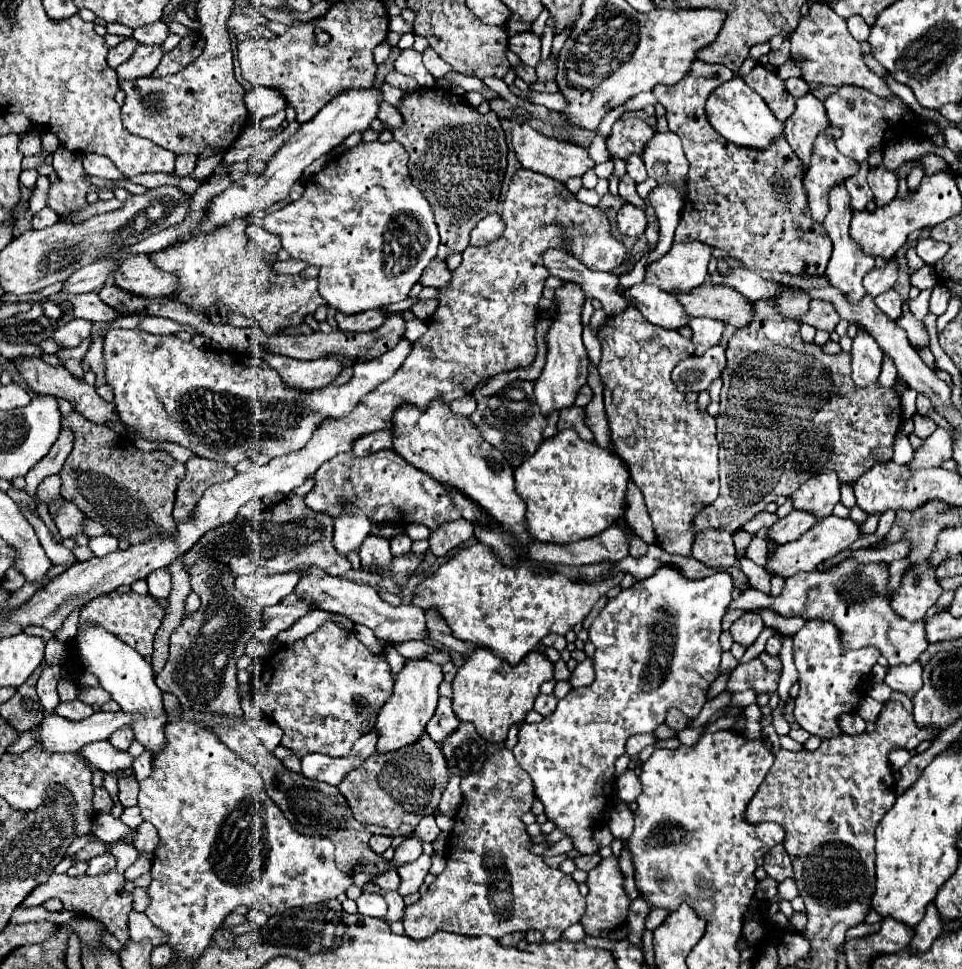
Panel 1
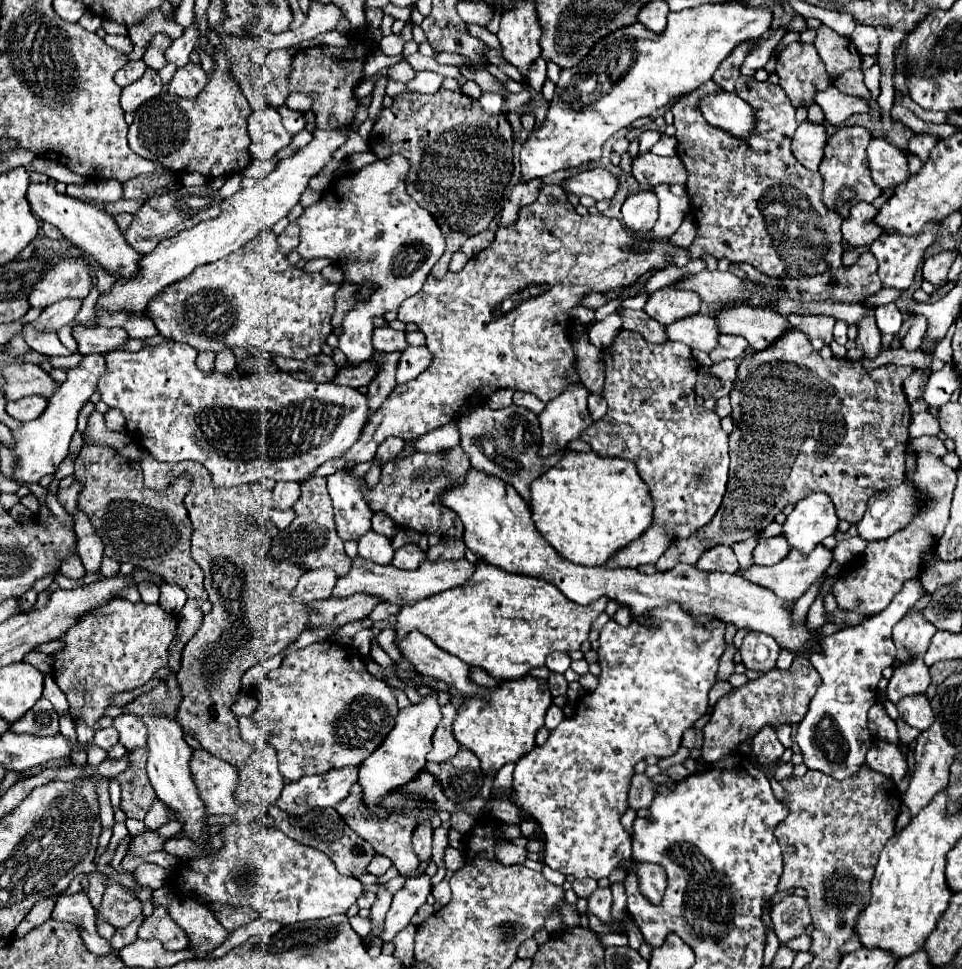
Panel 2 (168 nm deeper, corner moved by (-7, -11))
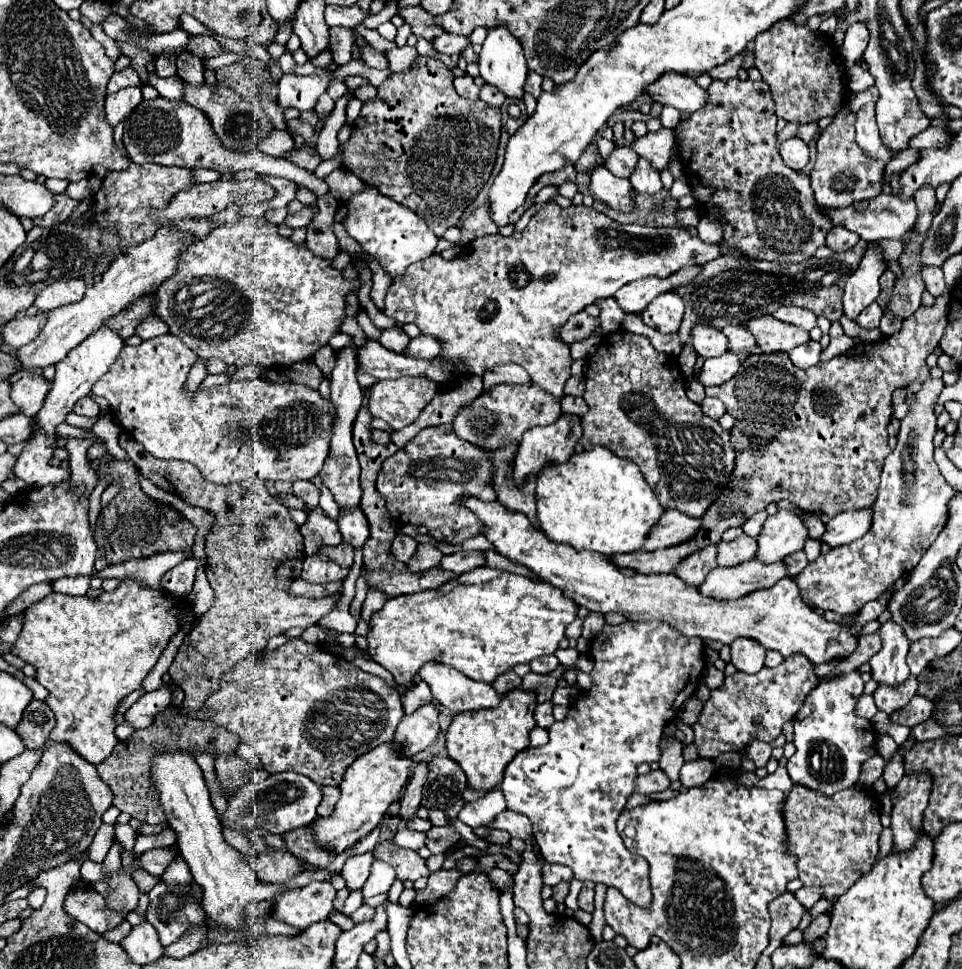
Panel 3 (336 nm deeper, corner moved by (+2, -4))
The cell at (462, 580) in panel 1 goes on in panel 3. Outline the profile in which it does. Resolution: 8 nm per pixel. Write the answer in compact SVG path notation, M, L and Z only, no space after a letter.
M487 566L461 574L457 580L443 584L439 590L423 590L417 594L405 594L389 598L381 610L373 612L367 632L367 654L373 662L389 670L395 682L403 688L411 688L421 682L417 676L427 662L441 662L455 670L461 670L471 680L493 682L499 674L511 670L517 664L529 664L533 658L553 654L565 636L565 626L577 618L577 604L565 598L549 582L533 582L525 576L491 570Z

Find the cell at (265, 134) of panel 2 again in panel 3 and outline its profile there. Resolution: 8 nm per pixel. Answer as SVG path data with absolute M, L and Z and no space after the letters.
M273 130L259 144L261 152L265 152L269 156L277 156L277 158L285 156L291 148L293 148L293 138L289 136L289 132L281 132L281 130Z

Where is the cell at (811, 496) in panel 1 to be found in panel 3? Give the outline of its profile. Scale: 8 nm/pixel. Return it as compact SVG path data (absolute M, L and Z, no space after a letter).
M779 510L775 516L769 516L763 524L761 534L757 536L757 556L755 560L763 564L781 562L785 556L803 548L807 540L807 528L799 514L791 510Z

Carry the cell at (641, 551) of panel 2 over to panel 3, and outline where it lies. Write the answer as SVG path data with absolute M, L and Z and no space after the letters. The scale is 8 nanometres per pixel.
M667 510L657 526L653 526L649 538L645 540L643 550L657 550L657 548L671 548L683 542L689 542L697 536L697 530L701 528L701 518L685 516L677 510Z

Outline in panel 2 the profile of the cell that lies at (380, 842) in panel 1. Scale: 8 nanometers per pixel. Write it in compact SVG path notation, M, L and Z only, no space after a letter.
M374 855L374 859L372 859L372 863L368 865L368 873L374 873L374 875L384 875L388 869L392 867L392 861L390 859L386 859L384 855Z

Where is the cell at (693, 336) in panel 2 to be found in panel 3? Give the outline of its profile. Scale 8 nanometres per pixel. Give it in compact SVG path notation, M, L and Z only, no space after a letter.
M695 326L691 332L691 340L693 340L693 348L697 350L697 354L701 358L715 358L725 354L727 348L727 336L711 326Z

